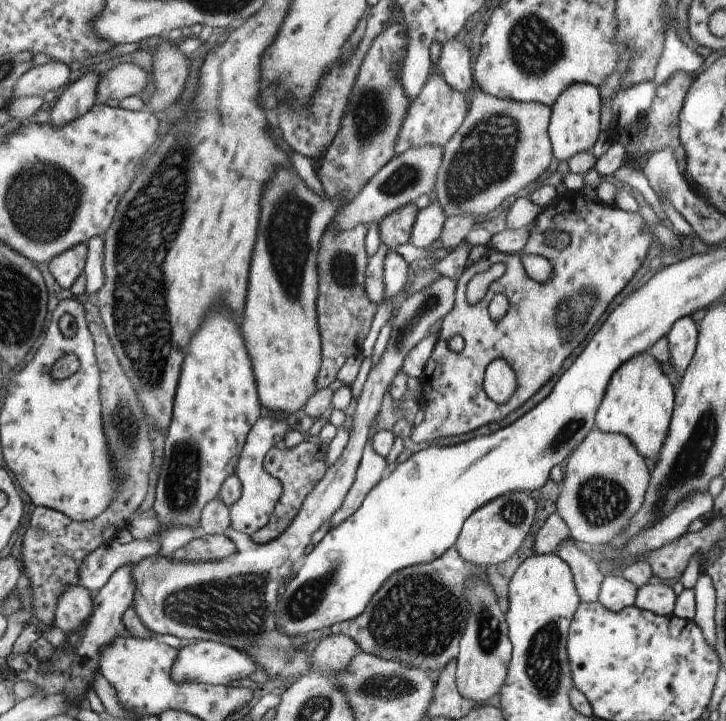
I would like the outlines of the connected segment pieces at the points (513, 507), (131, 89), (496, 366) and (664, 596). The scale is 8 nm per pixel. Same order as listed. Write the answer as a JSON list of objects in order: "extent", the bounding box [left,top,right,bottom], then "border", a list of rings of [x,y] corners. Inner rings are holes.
[{"extent":[454,491,535,568],"border":[[[522,491],[506,493],[475,510],[459,530],[454,546],[464,562],[481,568],[501,564],[522,545],[535,514],[535,502]]]},{"extent":[96,63,147,103],"border":[[[119,63],[107,74],[99,76],[96,103],[139,96],[146,84],[147,77],[143,69],[135,64]]]},{"extent":[482,358,515,404],"border":[[[497,358],[489,362],[483,374],[482,384],[483,392],[489,400],[495,404],[505,404],[515,392],[515,386],[515,374],[505,360]]]},{"extent":[634,582,675,615],"border":[[[655,582],[637,587],[634,606],[653,615],[672,615],[675,602],[673,590],[667,584]]]}]

